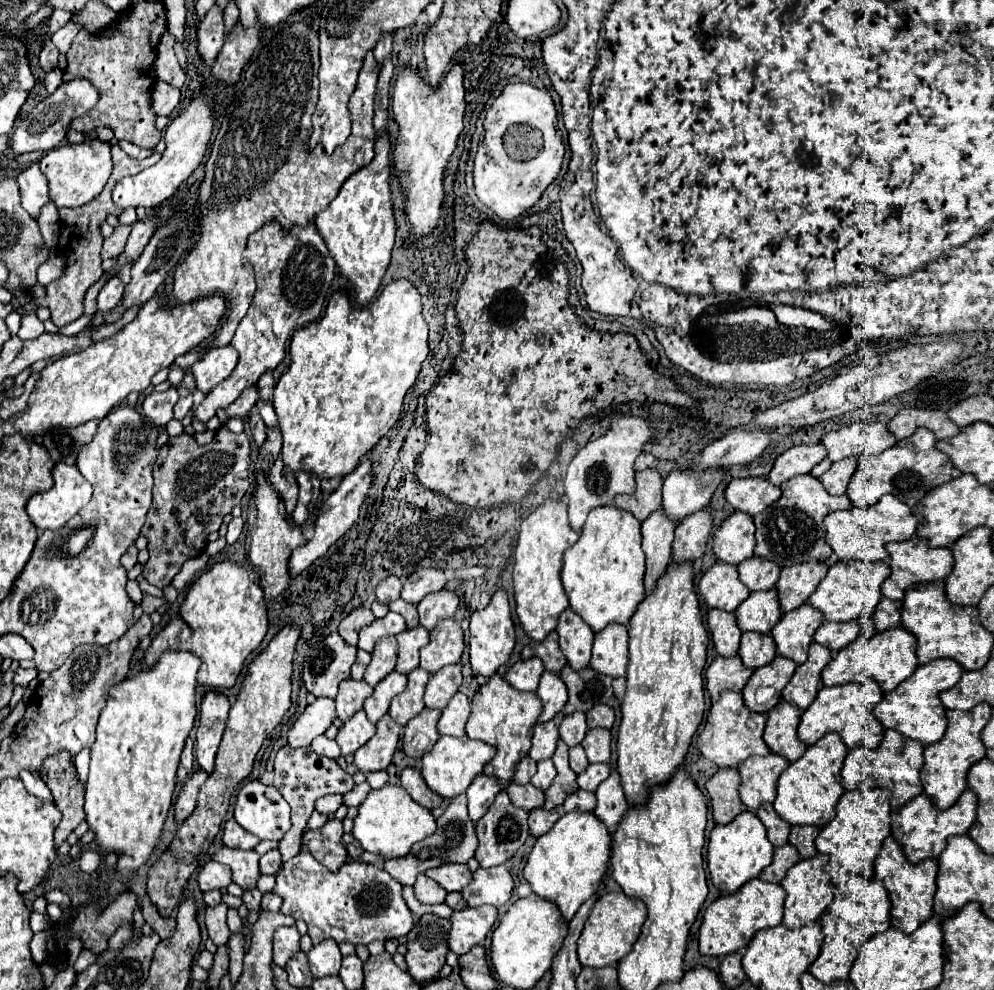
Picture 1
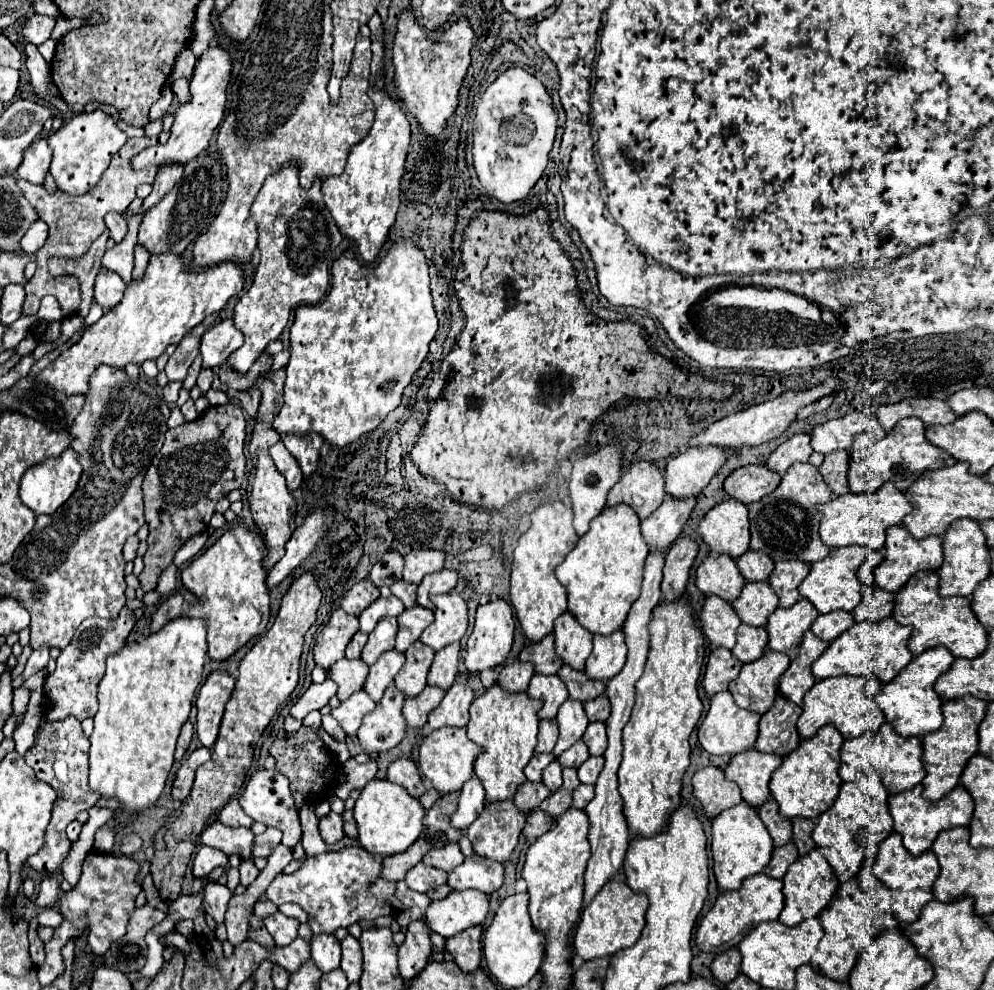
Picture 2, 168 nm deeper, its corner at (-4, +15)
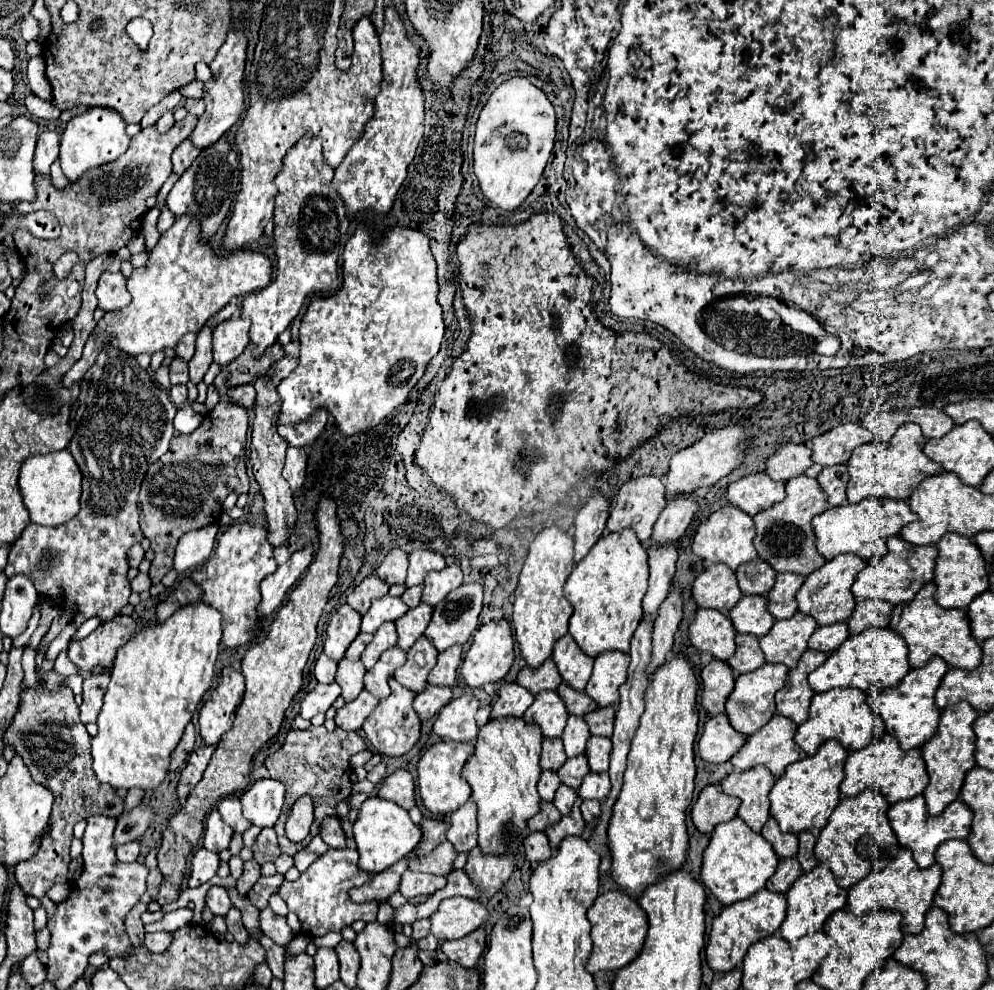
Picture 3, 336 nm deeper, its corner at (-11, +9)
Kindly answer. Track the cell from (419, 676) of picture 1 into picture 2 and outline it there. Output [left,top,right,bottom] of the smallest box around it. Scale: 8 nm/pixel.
[395,643,433,697]

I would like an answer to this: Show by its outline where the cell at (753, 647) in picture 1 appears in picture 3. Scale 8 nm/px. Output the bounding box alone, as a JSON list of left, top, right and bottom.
[726,635,764,675]

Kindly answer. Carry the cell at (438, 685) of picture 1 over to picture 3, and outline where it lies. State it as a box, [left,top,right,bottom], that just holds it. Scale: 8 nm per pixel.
[428,645,462,687]

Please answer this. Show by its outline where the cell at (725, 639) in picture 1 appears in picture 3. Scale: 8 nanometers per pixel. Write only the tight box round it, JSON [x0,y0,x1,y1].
[688,609,736,661]

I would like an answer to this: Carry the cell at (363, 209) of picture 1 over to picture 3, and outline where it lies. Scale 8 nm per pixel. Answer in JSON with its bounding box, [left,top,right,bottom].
[334,3,424,217]

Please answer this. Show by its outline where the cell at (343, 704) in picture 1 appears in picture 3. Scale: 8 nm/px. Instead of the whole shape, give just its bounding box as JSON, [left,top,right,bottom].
[336,659,366,703]

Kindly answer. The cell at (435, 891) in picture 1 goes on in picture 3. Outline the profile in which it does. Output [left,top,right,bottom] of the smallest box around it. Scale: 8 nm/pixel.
[398,871,446,899]

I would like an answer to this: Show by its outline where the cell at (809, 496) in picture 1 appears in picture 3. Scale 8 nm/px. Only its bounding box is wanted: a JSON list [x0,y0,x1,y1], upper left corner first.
[754,475,828,575]

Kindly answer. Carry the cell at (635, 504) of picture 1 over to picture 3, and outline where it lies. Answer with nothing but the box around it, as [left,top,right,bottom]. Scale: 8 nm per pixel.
[606,475,666,541]

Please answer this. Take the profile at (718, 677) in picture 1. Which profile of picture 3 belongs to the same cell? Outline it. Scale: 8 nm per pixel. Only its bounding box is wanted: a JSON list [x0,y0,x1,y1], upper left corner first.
[702,661,734,717]

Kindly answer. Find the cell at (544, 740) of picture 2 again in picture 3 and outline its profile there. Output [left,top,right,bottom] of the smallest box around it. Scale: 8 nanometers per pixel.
[540,739,566,771]

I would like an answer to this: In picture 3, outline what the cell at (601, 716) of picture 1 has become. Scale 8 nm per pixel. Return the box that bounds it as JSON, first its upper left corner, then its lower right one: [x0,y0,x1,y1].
[584,707,616,737]

